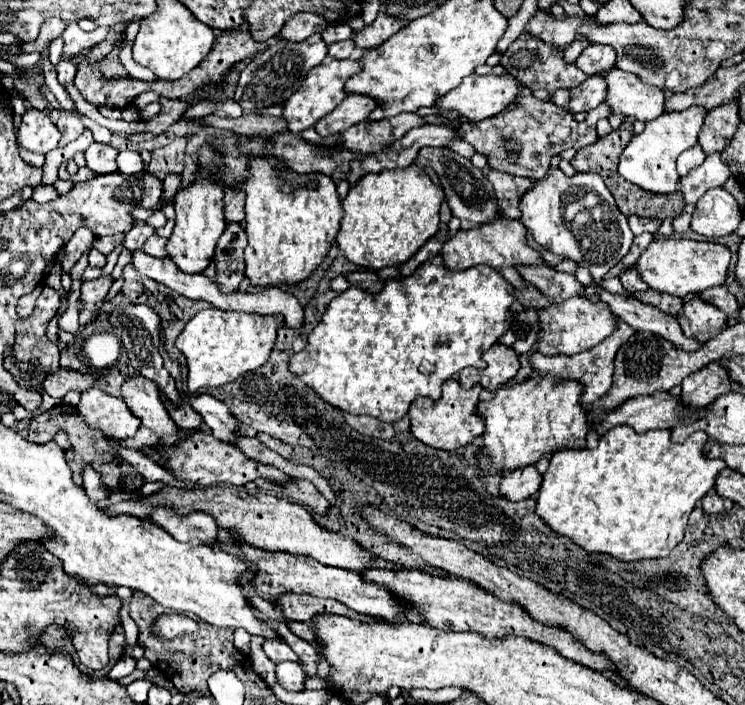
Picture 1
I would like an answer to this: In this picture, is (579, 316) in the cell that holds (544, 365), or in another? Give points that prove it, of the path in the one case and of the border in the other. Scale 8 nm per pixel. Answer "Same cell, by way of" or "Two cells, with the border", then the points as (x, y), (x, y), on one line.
Two cells, with the border (538, 351), (541, 354), (544, 354), (545, 356), (572, 356), (578, 354), (579, 352), (587, 351), (589, 350), (589, 348), (591, 348)

